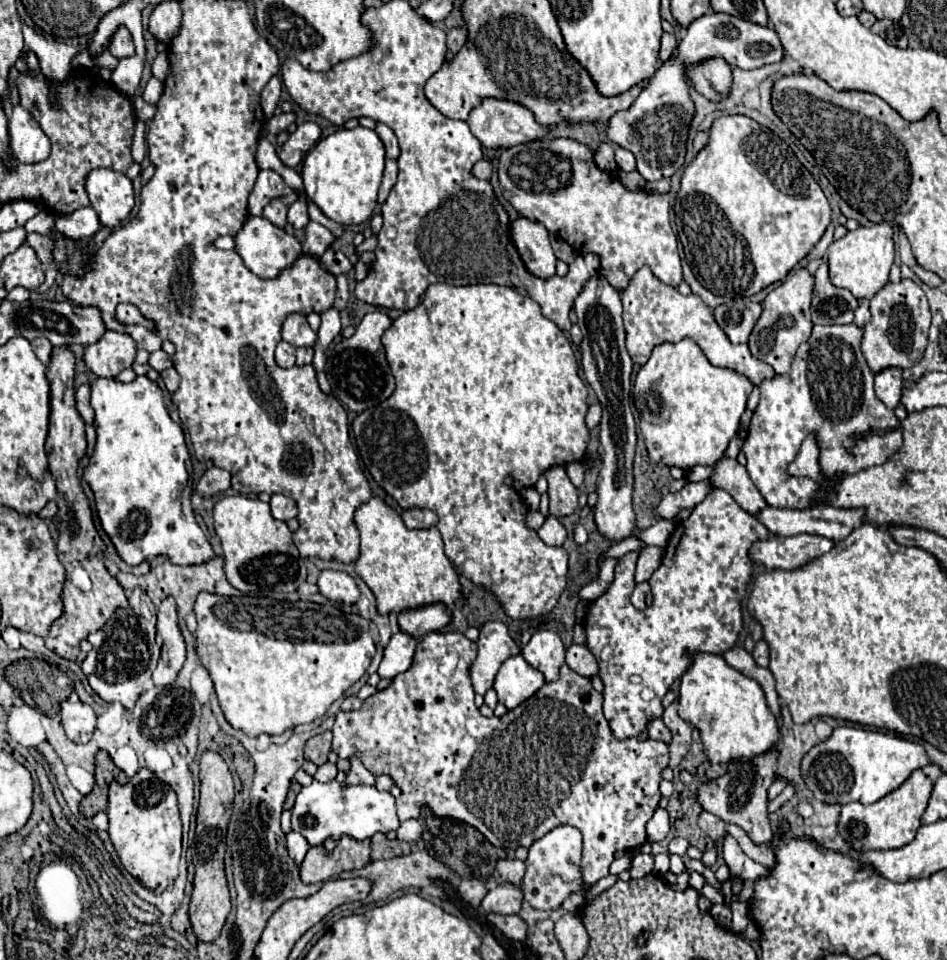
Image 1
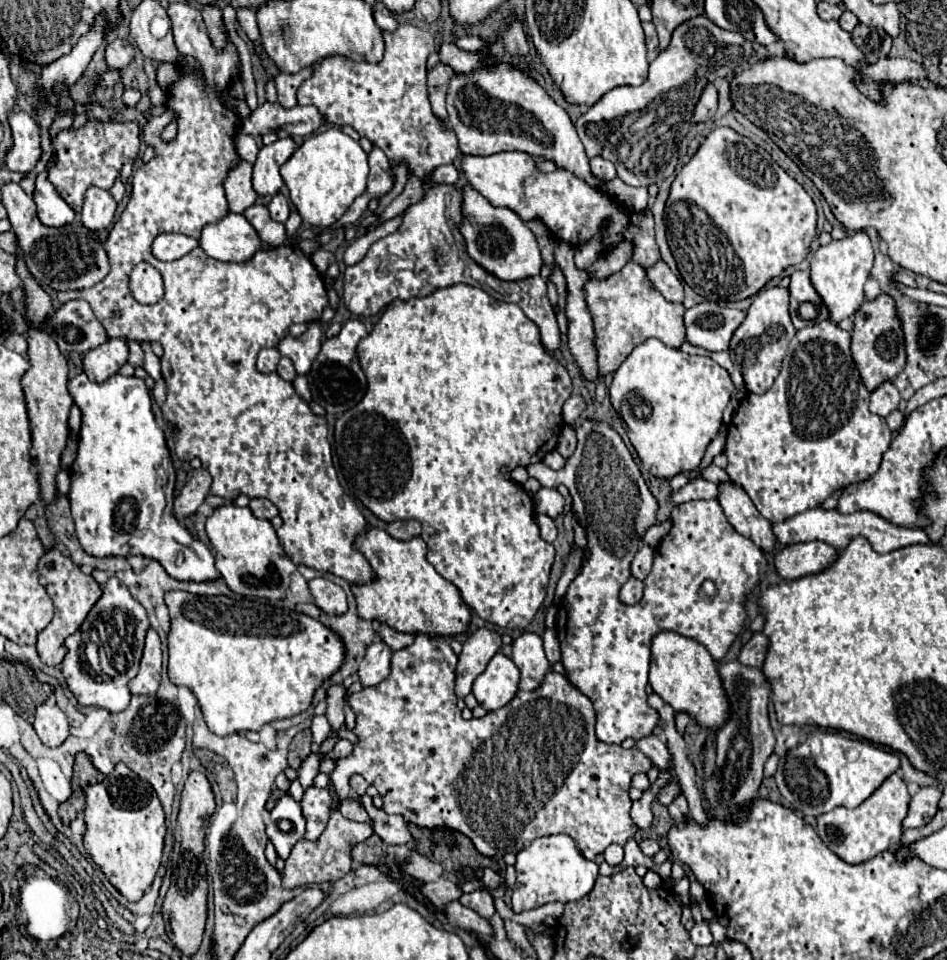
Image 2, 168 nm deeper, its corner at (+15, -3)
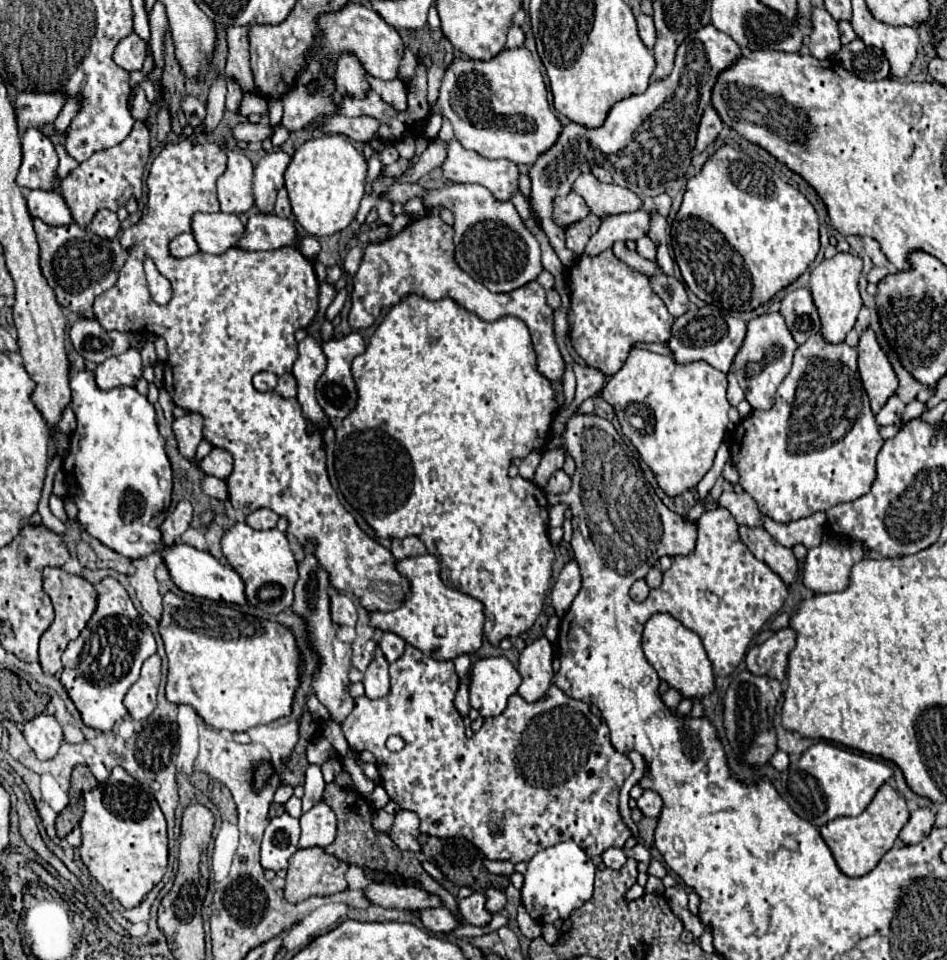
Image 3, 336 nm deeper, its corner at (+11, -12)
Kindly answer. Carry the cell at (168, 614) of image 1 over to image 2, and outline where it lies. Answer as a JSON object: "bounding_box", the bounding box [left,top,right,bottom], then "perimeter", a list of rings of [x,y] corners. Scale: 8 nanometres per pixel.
{"bounding_box":[129,627,163,695],"perimeter":[[[149,627],[139,673],[137,673],[137,677],[129,683],[131,693],[133,693],[133,695],[153,695],[153,693],[159,689],[161,667],[163,667],[161,639],[159,639],[157,631],[155,631],[153,627]]]}

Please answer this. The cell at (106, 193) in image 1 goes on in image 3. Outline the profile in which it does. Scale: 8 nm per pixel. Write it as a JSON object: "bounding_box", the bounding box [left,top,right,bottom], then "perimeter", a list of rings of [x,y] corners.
{"bounding_box":[89,210,121,238],"perimeter":[[[99,210],[97,216],[93,218],[89,230],[95,232],[97,236],[101,236],[101,238],[115,238],[117,232],[121,230],[121,222],[119,222],[119,218],[117,218],[115,212],[111,212],[111,210]]]}

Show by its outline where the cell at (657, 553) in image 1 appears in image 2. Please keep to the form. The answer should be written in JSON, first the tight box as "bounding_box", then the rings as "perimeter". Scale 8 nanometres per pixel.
{"bounding_box":[631,543,653,579],"perimeter":[[[647,543],[637,551],[633,563],[631,563],[631,575],[635,579],[645,579],[647,573],[651,571],[653,565],[653,547],[649,547]]]}

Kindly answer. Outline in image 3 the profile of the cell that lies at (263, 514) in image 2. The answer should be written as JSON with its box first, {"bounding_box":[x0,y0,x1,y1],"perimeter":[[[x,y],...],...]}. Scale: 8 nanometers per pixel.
{"bounding_box":[245,510,279,530],"perimeter":[[[255,510],[251,512],[245,522],[255,528],[255,530],[269,530],[269,528],[275,528],[279,516],[273,512],[273,510]]]}

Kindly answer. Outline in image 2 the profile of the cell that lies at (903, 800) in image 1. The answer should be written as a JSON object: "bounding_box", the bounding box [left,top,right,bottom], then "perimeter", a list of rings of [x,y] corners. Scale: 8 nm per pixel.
{"bounding_box":[817,773,909,865],"perimeter":[[[893,773],[885,779],[885,783],[859,807],[847,809],[847,807],[835,807],[829,813],[823,813],[817,817],[817,835],[821,841],[845,863],[857,865],[867,859],[873,859],[875,855],[895,849],[901,841],[903,833],[903,819],[907,815],[907,805],[909,805],[909,791],[905,781]]]}

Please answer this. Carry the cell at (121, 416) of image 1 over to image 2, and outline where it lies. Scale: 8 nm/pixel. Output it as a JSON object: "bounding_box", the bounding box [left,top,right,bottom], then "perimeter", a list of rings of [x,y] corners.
{"bounding_box":[69,373,219,581],"perimeter":[[[81,373],[69,381],[69,393],[81,409],[83,421],[77,459],[69,471],[71,513],[83,551],[93,557],[143,555],[159,561],[179,581],[219,577],[207,545],[195,541],[177,519],[161,519],[167,499],[155,481],[169,449],[155,423],[145,381],[113,375],[103,383],[93,383]]]}

